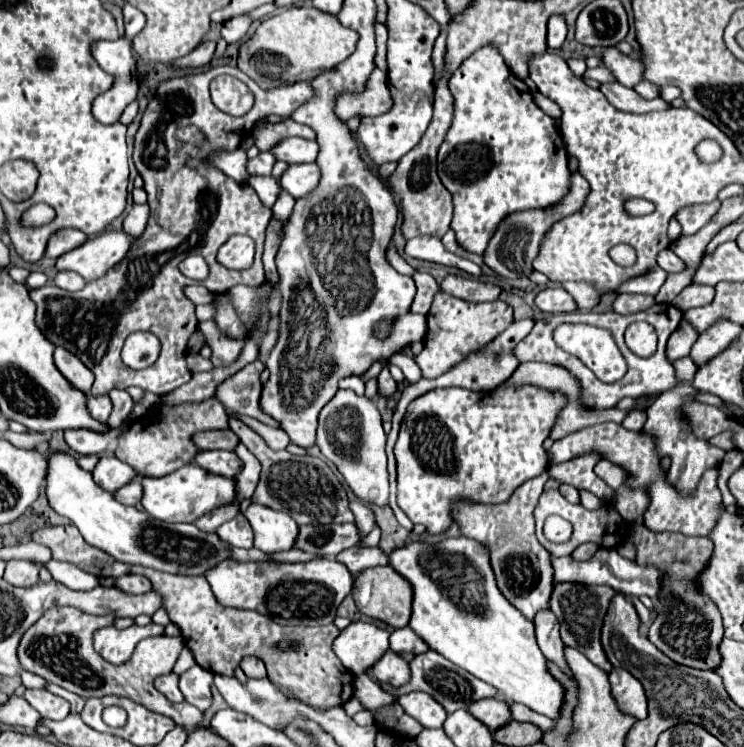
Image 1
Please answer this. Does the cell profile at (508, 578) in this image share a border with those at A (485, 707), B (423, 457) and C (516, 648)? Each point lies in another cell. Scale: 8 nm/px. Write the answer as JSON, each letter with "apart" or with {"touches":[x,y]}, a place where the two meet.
{"A":"apart","B":{"touches":[490,503]},"C":{"touches":[495,579]}}

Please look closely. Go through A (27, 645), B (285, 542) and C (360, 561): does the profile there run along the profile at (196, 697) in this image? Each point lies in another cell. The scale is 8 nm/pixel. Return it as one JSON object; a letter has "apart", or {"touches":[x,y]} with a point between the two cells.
{"A":{"touches":[194,706]},"B":"apart","C":"apart"}

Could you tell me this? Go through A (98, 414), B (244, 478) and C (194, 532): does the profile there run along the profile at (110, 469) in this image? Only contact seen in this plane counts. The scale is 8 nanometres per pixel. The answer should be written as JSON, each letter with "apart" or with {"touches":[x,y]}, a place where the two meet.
{"A":"apart","B":"apart","C":{"touches":[99,485]}}

